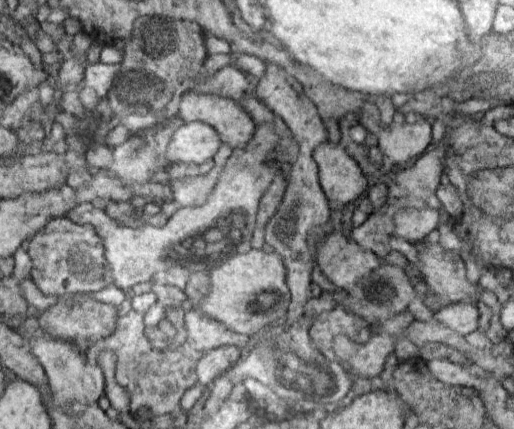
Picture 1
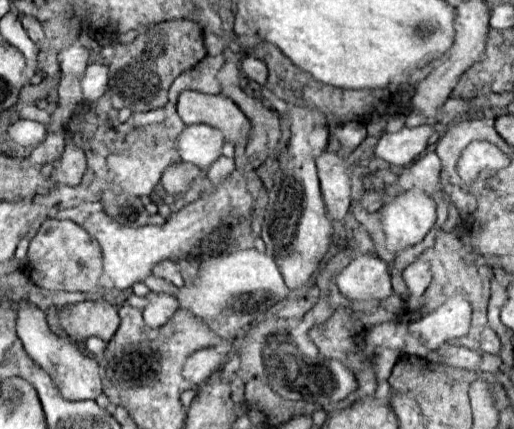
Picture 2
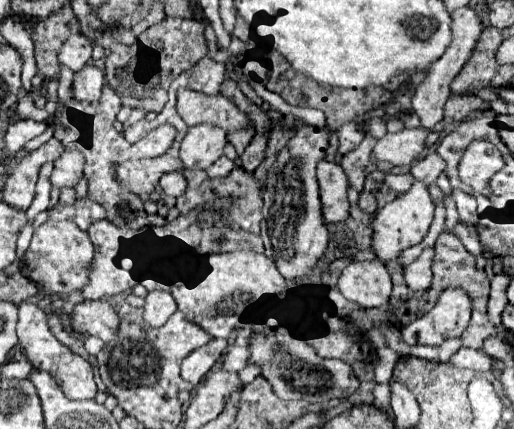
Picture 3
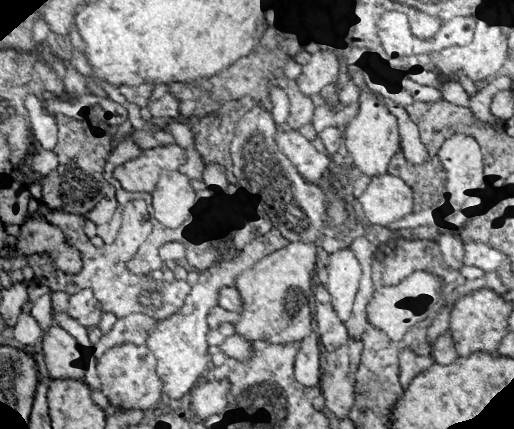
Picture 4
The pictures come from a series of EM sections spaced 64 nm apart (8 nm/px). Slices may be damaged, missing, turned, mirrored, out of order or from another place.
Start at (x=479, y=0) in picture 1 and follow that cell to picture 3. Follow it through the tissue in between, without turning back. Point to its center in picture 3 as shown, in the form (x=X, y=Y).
(x=430, y=97)

